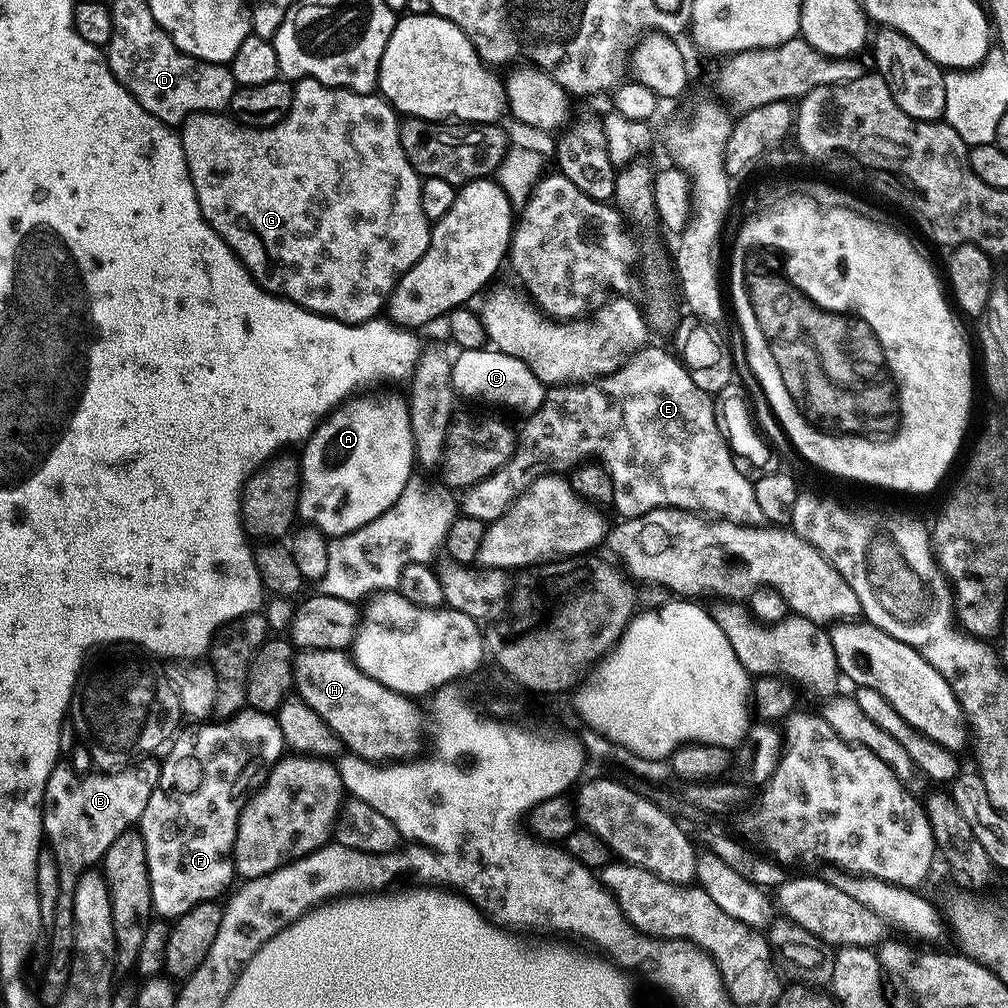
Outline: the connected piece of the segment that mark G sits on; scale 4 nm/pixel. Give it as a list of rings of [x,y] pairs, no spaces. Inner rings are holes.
[[[305,78],[295,81],[290,110],[274,126],[248,128],[228,114],[196,112],[179,125],[178,131],[190,178],[194,182],[194,194],[208,225],[230,245],[233,254],[248,267],[250,275],[266,291],[277,293],[300,308],[328,316],[331,320],[340,320],[343,324],[364,324],[367,320],[377,319],[402,274],[406,274],[406,270],[410,270],[410,266],[414,266],[414,262],[426,254],[430,221],[426,214],[422,214],[422,178],[414,166],[410,166],[406,150],[402,150],[400,120],[396,109],[379,94],[351,92],[349,88],[327,88],[322,82]]]

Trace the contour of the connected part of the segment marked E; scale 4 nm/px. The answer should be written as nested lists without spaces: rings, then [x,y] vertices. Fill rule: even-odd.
[[[645,346],[640,352],[636,352],[635,355],[614,374],[601,376],[600,379],[595,382],[549,387],[546,392],[546,398],[542,402],[542,406],[539,410],[533,412],[531,416],[523,421],[524,429],[522,427],[519,429],[515,454],[494,474],[482,478],[482,482],[478,482],[470,488],[463,489],[463,515],[469,516],[470,518],[478,518],[483,524],[489,525],[493,520],[502,518],[502,514],[506,514],[506,510],[509,506],[511,506],[539,476],[568,474],[579,468],[581,464],[595,458],[600,467],[607,472],[608,478],[612,483],[612,499],[614,501],[614,509],[616,508],[618,514],[617,517],[627,518],[629,516],[641,516],[655,508],[677,508],[683,512],[703,514],[708,518],[729,520],[732,524],[749,524],[751,528],[761,527],[761,525],[765,523],[765,519],[761,508],[758,506],[758,498],[754,498],[754,490],[752,489],[753,481],[749,479],[749,477],[744,476],[742,470],[738,470],[738,466],[734,466],[732,452],[728,449],[728,443],[724,441],[723,434],[718,430],[716,406],[713,397],[709,395],[709,393],[698,390],[698,386],[694,386],[694,382],[690,378],[688,371],[684,369],[683,364],[680,363],[679,359],[677,359],[669,349],[668,353],[664,348],[652,347],[653,346]]]

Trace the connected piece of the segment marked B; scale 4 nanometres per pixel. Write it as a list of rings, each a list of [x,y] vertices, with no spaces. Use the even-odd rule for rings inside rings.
[[[144,758],[138,766],[125,766],[96,776],[75,776],[70,769],[57,766],[46,782],[44,795],[44,834],[47,847],[57,862],[58,886],[56,913],[50,927],[52,933],[52,957],[48,968],[57,986],[63,985],[70,963],[74,926],[74,890],[83,872],[103,861],[110,842],[118,834],[139,825],[142,810],[150,802],[150,794],[160,786],[160,764],[152,758]]]

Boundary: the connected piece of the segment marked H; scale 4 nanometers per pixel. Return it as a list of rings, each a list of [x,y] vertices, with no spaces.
[[[300,650],[293,662],[295,691],[338,734],[345,749],[374,764],[412,762],[424,748],[424,716],[415,699],[403,696],[382,682],[374,682],[357,666],[347,651]]]

